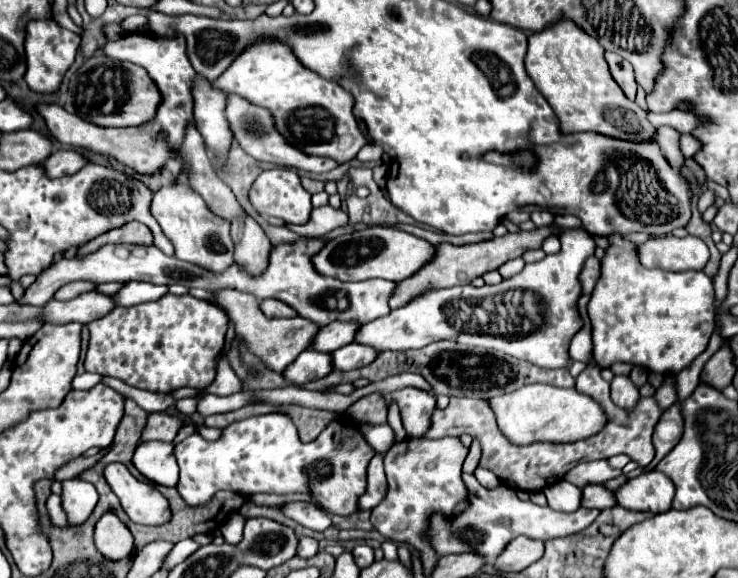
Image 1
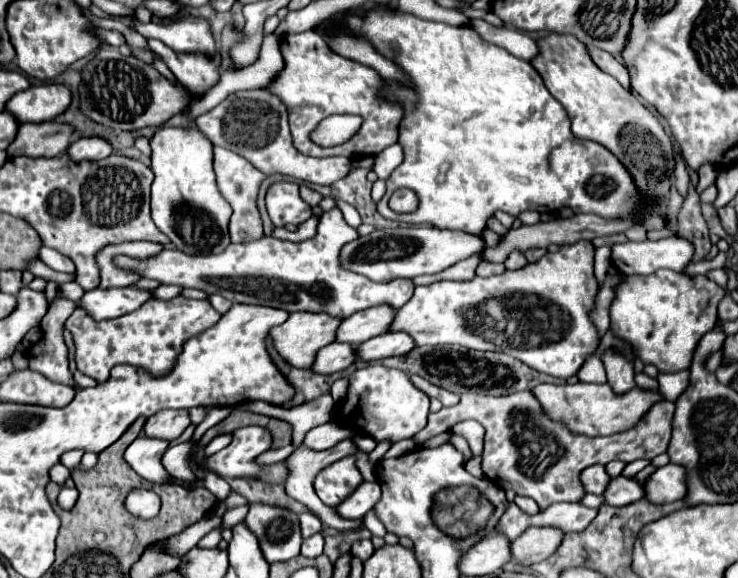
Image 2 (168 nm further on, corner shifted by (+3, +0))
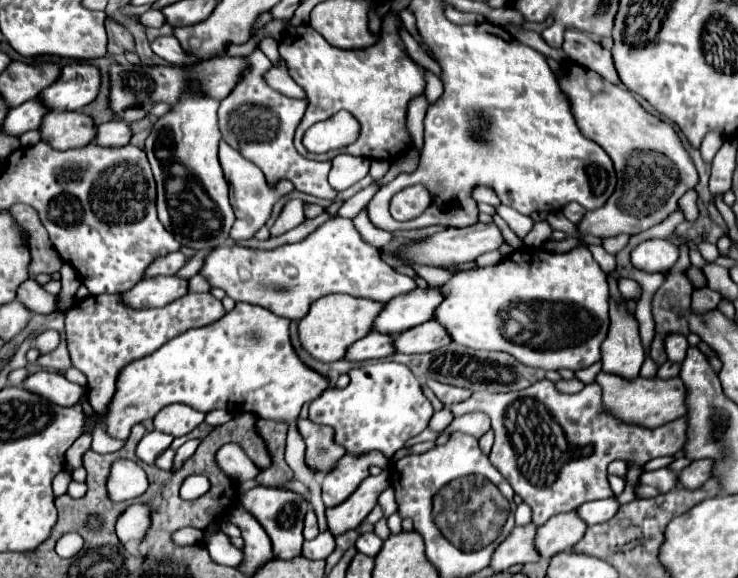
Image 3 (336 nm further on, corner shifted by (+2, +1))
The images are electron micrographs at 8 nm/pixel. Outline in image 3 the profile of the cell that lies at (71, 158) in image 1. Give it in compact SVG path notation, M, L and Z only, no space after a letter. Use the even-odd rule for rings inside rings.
M111 120L101 126L97 126L97 134L93 144L113 148L113 146L125 146L131 138L131 130L123 120Z

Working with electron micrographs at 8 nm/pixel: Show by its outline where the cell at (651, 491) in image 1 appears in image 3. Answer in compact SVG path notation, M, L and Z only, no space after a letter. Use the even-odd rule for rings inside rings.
M695 460L677 474L679 486L687 490L695 490L703 486L709 478L711 478L711 460Z

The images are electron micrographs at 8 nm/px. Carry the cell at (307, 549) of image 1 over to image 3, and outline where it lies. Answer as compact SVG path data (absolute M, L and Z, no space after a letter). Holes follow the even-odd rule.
M329 530L321 532L317 538L303 544L303 556L311 560L325 560L335 548L335 538Z

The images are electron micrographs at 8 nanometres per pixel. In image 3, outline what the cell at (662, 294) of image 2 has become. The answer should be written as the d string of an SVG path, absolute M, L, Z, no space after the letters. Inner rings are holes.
M671 332L671 334L665 336L665 354L667 354L667 360L681 364L683 358L685 358L687 348L689 348L689 342L687 342L687 338L683 334Z

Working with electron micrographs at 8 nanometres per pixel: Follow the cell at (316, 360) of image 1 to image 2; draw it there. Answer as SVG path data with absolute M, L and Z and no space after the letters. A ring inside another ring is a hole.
M346 343L326 345L316 355L312 371L320 373L320 375L330 375L330 373L336 373L336 371L350 367L352 363L358 361L358 355L354 353L354 349L356 349L354 345L346 345Z

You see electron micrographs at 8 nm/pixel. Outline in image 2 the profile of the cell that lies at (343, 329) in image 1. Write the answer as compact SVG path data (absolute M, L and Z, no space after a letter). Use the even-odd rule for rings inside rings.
M376 305L374 309L358 311L342 321L336 341L358 347L362 341L390 331L390 321L394 321L394 313L396 309L390 309L390 305Z

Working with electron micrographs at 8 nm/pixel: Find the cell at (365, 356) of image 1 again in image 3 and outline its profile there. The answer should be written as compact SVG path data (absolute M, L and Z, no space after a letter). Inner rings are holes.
M435 320L423 322L419 326L413 326L393 338L393 348L399 354L415 354L415 352L433 352L435 348L441 348L443 344L449 344L451 338Z

